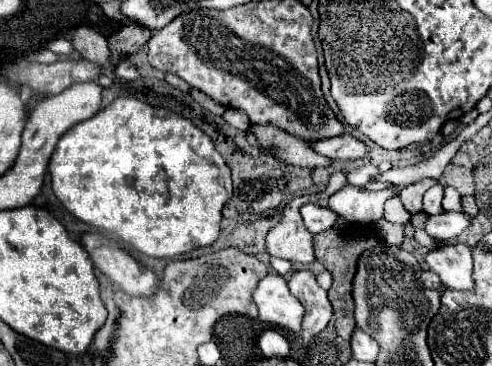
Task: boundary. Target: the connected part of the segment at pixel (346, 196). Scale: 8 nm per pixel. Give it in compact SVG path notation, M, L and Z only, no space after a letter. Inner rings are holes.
M347 184L339 192L329 196L329 208L349 222L375 224L383 216L383 204L395 193L394 185L379 192L367 192L365 188Z

